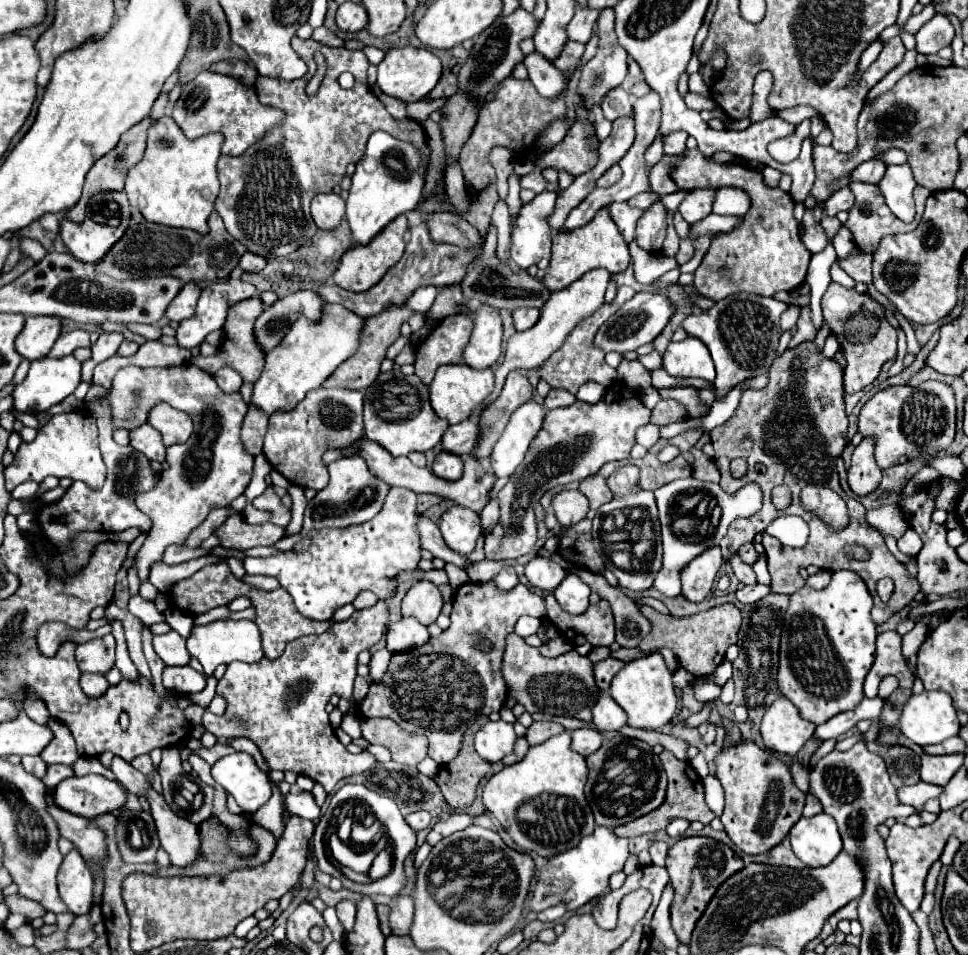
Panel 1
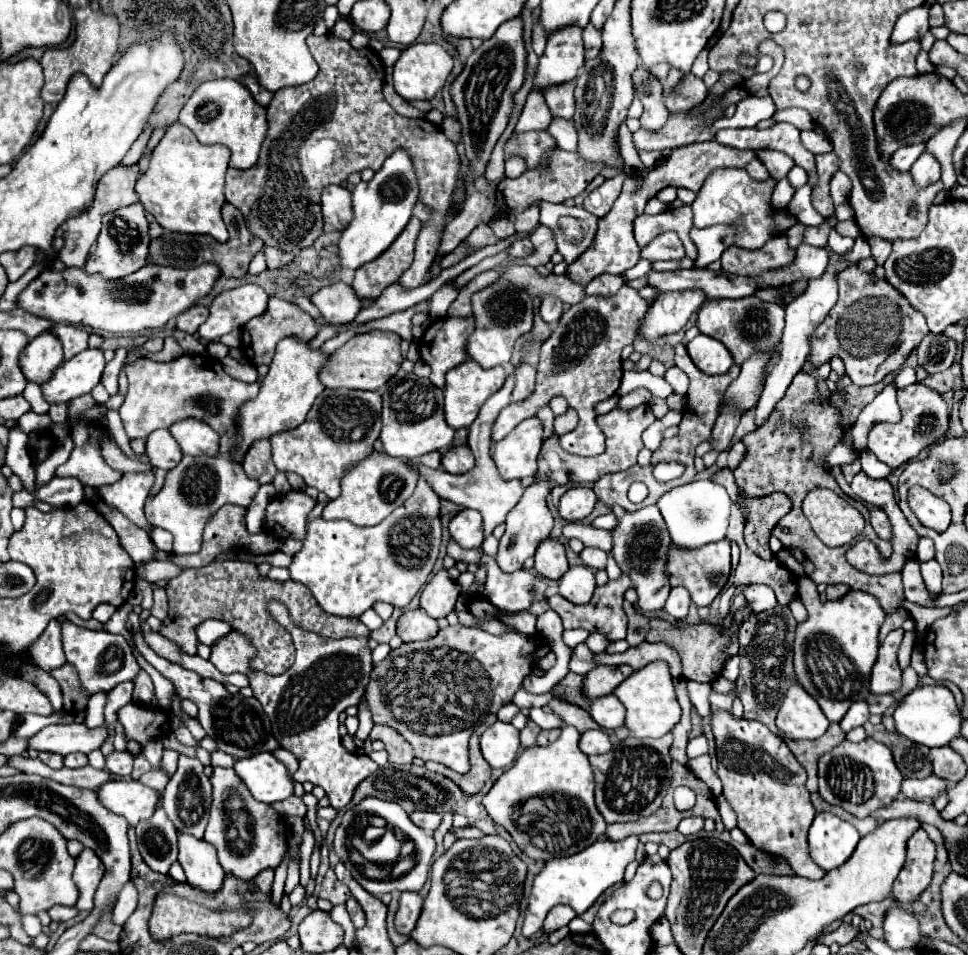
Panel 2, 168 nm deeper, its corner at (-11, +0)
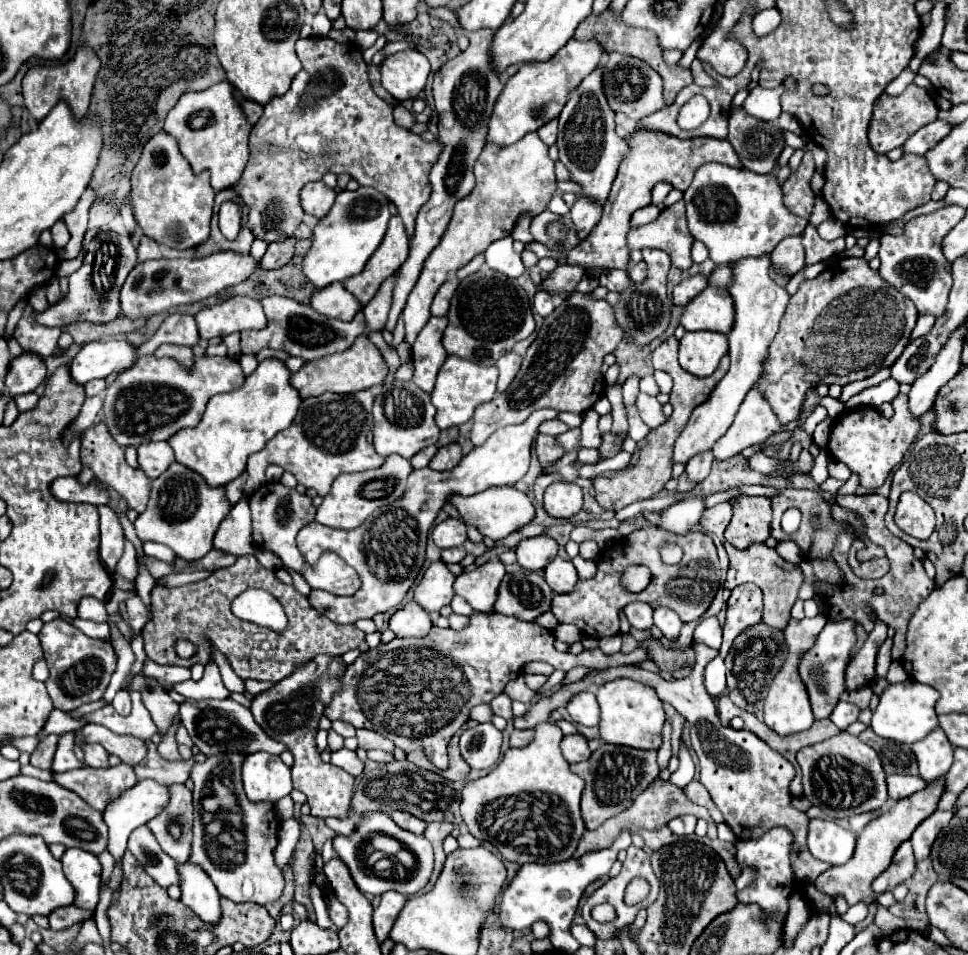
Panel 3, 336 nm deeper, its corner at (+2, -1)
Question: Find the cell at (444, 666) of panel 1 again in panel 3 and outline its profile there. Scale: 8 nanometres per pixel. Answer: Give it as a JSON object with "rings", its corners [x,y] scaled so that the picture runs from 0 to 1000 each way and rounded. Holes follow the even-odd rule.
{"rings":[[[489,642],[485,646],[482,657],[476,661],[447,657],[443,661],[443,665],[439,665],[435,669],[408,667],[404,673],[394,673],[387,682],[381,680],[381,682],[373,684],[367,690],[367,694],[363,694],[358,698],[358,703],[352,711],[352,721],[348,724],[348,728],[344,728],[344,732],[336,740],[334,749],[340,755],[352,753],[352,755],[363,757],[369,763],[377,761],[377,763],[389,765],[396,772],[404,774],[418,788],[425,788],[427,784],[437,784],[449,803],[462,805],[462,778],[480,759],[480,755],[485,753],[485,745],[491,738],[505,736],[509,730],[520,726],[522,717],[528,711],[534,711],[544,694],[561,692],[573,701],[590,703],[592,698],[598,698],[598,696],[615,698],[615,701],[629,701],[629,698],[639,698],[639,696],[662,694],[668,690],[668,686],[662,677],[658,677],[650,686],[644,686],[644,684],[625,686],[621,680],[606,680],[598,686],[592,686],[592,684],[577,684],[571,677],[571,673],[573,673],[573,665],[567,659],[561,659],[555,652],[536,650],[532,646],[524,646],[518,642],[507,642],[507,644]]]}

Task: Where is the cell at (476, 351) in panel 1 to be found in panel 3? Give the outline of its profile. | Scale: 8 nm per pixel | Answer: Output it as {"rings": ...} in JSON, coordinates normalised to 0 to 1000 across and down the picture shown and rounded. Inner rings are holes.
{"rings":[[[501,277],[474,296],[462,332],[464,340],[458,349],[460,368],[501,384],[511,382],[513,376],[528,368],[534,357],[553,347],[553,334],[542,303],[534,296],[534,292],[526,292],[524,288]]]}

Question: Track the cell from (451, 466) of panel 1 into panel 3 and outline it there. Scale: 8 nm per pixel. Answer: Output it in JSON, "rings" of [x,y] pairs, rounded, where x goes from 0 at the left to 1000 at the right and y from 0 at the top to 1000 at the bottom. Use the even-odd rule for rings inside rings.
{"rings":[[[464,464],[451,472],[451,476],[443,485],[443,489],[449,493],[462,493],[462,491],[468,491],[474,483],[476,483],[476,466]]]}

